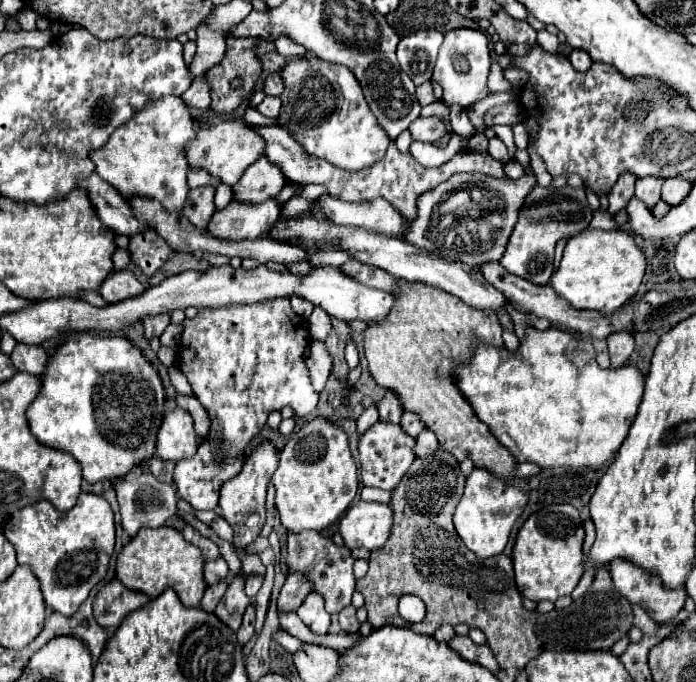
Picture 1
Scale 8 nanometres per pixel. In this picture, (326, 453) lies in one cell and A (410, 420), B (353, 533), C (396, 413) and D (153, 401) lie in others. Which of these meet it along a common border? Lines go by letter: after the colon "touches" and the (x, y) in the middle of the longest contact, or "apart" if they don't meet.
A: apart
B: touches (345, 511)
C: apart
D: apart

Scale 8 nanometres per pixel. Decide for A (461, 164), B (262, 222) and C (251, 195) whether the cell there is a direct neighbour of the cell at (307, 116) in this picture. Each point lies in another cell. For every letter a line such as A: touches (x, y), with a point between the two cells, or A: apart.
A: touches (327, 160)
B: apart
C: apart

